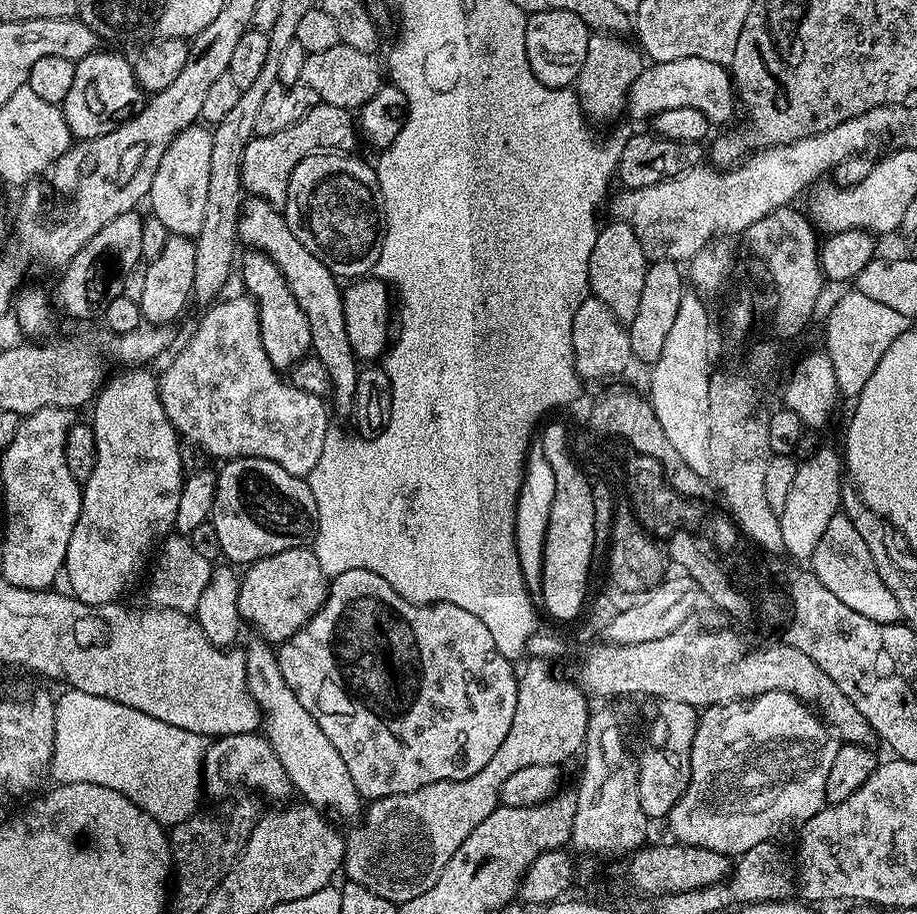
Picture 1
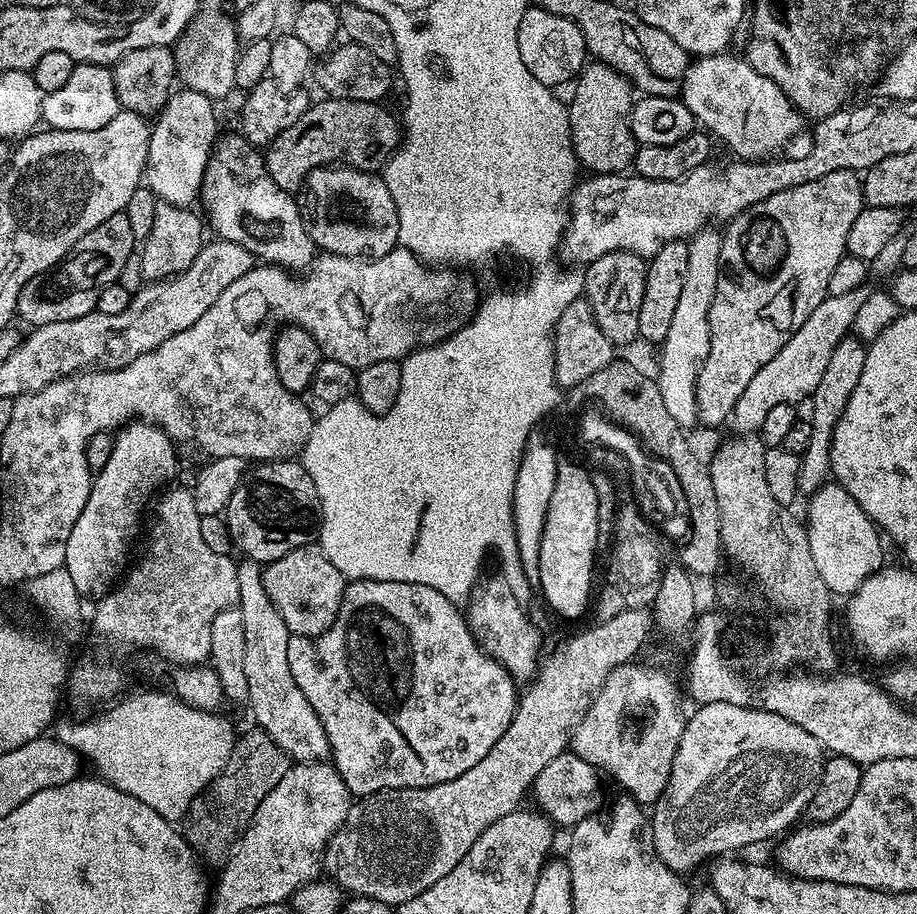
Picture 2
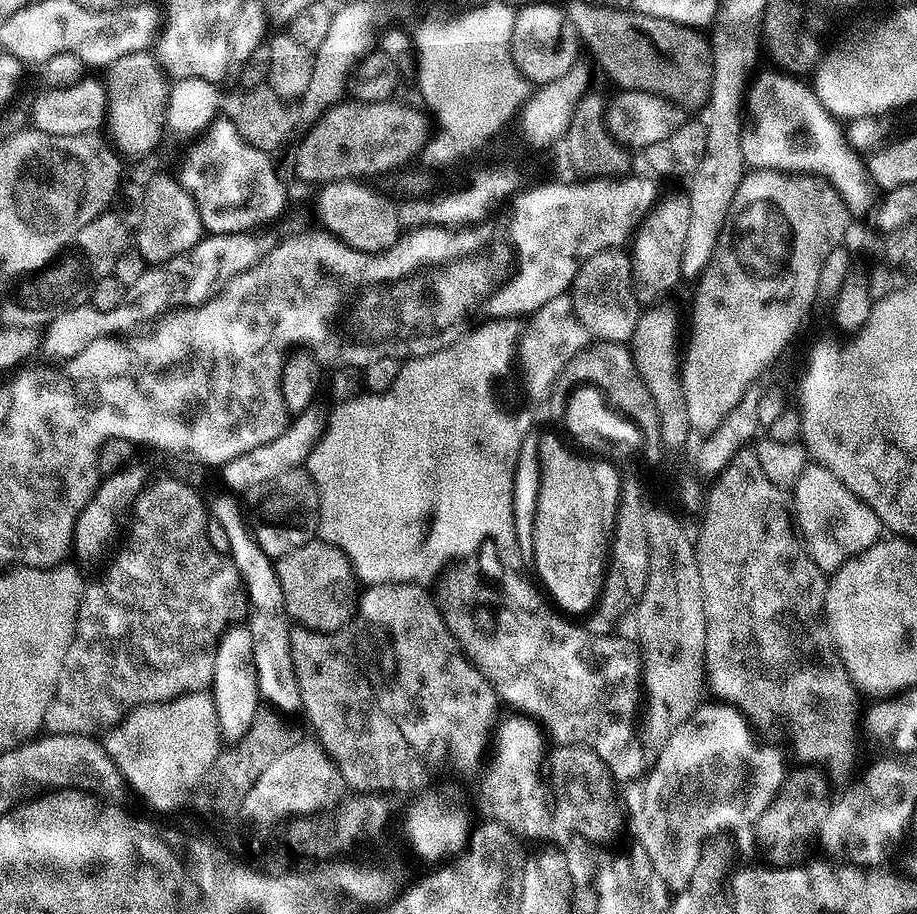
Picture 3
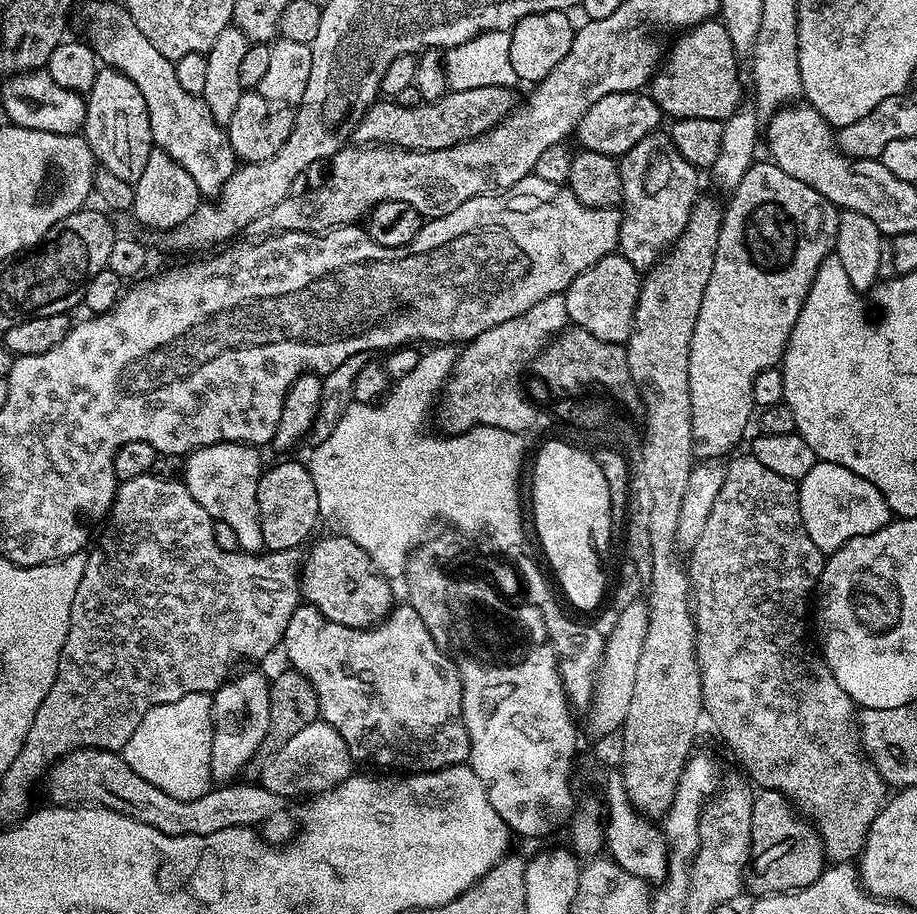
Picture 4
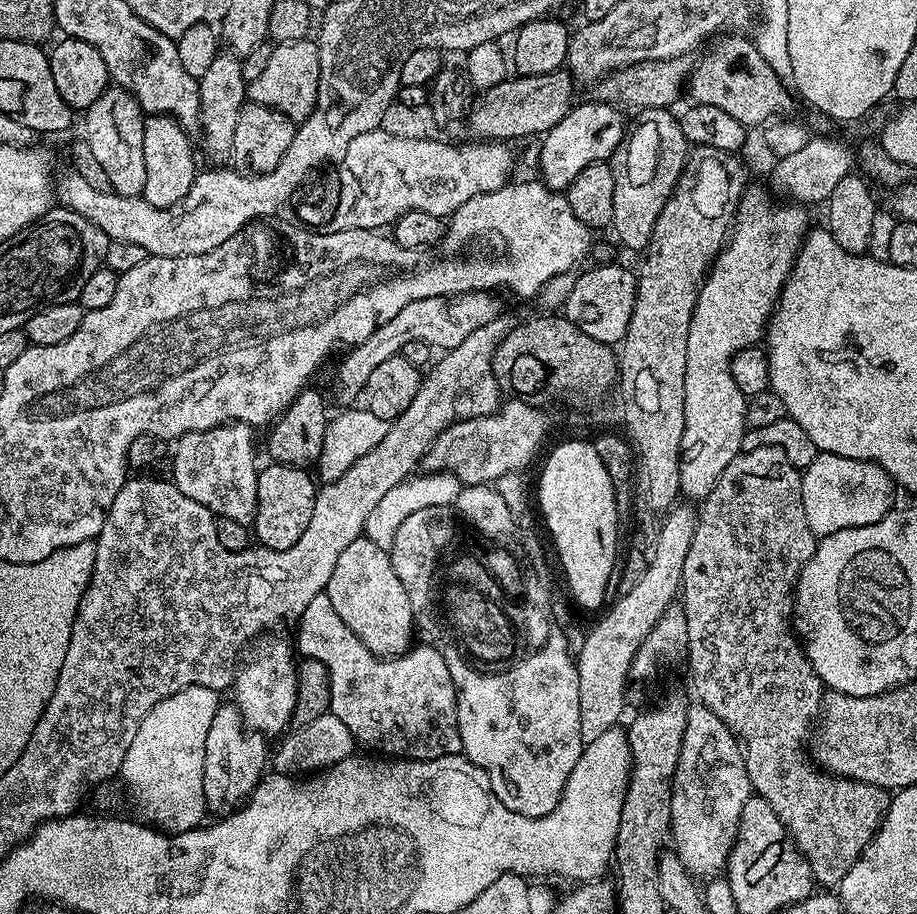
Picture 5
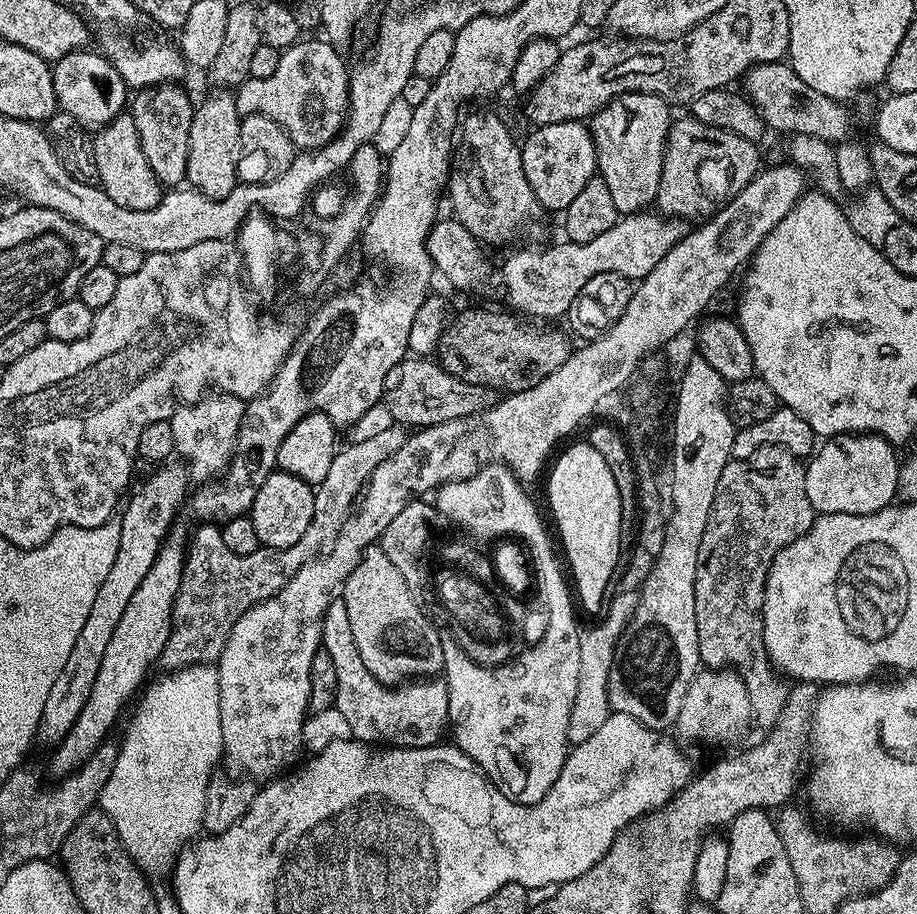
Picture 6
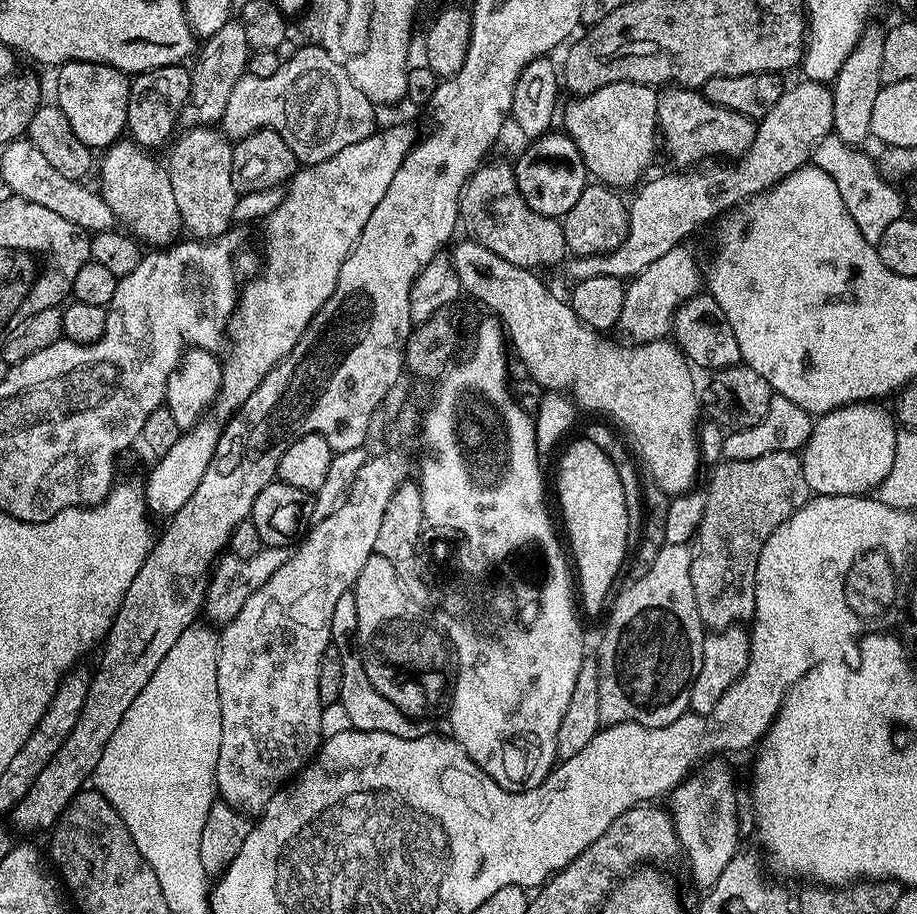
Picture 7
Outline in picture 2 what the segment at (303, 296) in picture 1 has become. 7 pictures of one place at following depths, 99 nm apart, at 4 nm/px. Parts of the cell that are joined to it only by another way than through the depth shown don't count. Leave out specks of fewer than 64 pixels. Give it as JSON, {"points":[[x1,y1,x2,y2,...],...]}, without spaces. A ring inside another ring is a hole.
{"points":[[239,134,217,139,212,157,204,171,204,181,200,187,199,199,204,200,203,211,206,213,207,223,216,231,215,235,221,240,229,240,246,250,257,261,268,266,283,268,293,274,303,273,312,267,312,261,318,255,316,244,304,225,300,216,300,206,293,193,282,190,270,178,268,168,264,165,264,158,259,147,253,146]]}

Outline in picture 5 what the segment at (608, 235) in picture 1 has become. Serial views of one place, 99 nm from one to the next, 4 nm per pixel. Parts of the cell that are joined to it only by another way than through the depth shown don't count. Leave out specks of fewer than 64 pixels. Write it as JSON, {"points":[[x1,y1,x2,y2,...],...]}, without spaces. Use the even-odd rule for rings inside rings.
{"points":[[600,264,597,268,592,268,589,272,579,273,576,276,574,286,570,290,570,298,566,298,562,312,567,316,582,334,590,334,598,342,609,346,619,345,623,340,626,330,630,326,630,314,634,314,634,302,636,301,636,277,637,273,628,268,623,268,620,264]]}

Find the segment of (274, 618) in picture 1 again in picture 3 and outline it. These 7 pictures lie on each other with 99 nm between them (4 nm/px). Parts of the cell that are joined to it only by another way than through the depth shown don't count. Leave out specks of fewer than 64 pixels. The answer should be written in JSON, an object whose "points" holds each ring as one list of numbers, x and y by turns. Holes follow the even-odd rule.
{"points":[[319,538,311,540,306,546,298,546,298,550,279,557,275,567,285,595,285,608,299,627,315,632,337,632,355,616,358,607,356,571,337,544,327,544]]}

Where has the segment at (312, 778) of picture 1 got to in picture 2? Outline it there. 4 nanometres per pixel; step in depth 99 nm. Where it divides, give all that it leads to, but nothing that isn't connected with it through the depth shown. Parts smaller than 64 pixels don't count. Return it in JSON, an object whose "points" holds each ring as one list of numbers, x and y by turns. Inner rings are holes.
{"points":[[243,559,238,565,238,586,239,586,239,602,237,607,242,614,242,626,245,627,245,675,247,682,247,692,248,698,247,703,252,710,252,714,255,720,258,722,257,727,267,733,271,740,279,746,285,753,287,753,289,759,296,761,297,763,317,763,327,759,330,754,329,750,329,739,326,737,326,730,323,729,321,720,318,718,317,714,314,712,314,708,310,706,310,702,306,700,305,694,302,690,297,688,297,683,294,680,293,674,290,672,290,662,287,661,287,647,289,645,289,638,291,632,282,620,282,616,278,614,276,610,273,609,273,604,270,602,269,595,265,592,265,584,263,577,263,569,255,560]]}

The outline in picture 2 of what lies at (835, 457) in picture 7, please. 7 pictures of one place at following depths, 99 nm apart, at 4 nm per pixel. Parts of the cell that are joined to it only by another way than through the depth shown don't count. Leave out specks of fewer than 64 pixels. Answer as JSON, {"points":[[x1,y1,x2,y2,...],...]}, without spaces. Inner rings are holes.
{"points":[[824,483,816,492,811,494,807,502,809,504,806,527,810,542,810,554,814,554,814,566,818,566,818,574,822,574,822,582,826,582,829,592,837,597,851,597,852,593,858,590,858,586,862,586,864,579,879,572,885,563,884,548,880,545,881,533,872,523,870,517,864,513,862,506,858,506,858,502,854,502,852,495,838,483]]}

